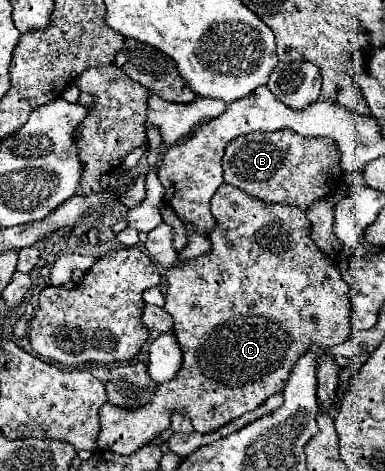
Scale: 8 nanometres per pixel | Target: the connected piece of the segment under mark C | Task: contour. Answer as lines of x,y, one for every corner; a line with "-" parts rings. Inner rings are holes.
223,183
217,193
211,199
211,215
215,217
217,225
215,229
209,233
209,241
211,241
211,251
203,257
195,257
195,259
187,259
183,261
183,265
177,265
175,269
167,269
165,273
165,281
167,281
167,295
165,295
165,311
173,317
175,321
175,335
179,341
179,347
183,351
183,365
179,369
179,373
175,375
175,379
159,385
151,397
151,401
147,405
143,405
143,409
119,409
117,405
105,403
99,409
99,417
101,417
101,433
97,437
97,445
99,449
109,449
121,455
131,455
137,449
141,449
143,445
155,441
165,429
169,429
171,423
171,413
179,411
185,417
191,419
195,431
199,433
211,433
219,427
223,427
225,423
241,417
247,411
253,411
257,405
261,405
265,399
269,399
275,393
281,393
285,387
285,379
289,379
289,373
295,365
295,361
299,357
303,357
303,353
311,347
311,345
319,345
323,349
329,349
333,345
345,343
349,341
353,329
351,329
350,321
350,301
348,297
349,287
341,277
339,277
339,267
335,265
333,259
329,259
311,239
309,239
309,219
305,215
303,209
293,207
293,205
279,205
279,203
263,203
243,191
239,191
233,185

